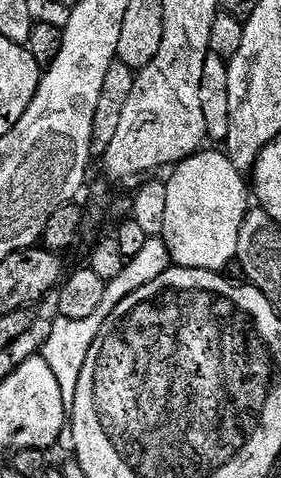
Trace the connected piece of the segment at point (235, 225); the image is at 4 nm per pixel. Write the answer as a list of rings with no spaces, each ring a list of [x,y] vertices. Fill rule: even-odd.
[[[203,149],[180,162],[170,173],[170,179],[165,183],[165,219],[162,220],[160,236],[168,248],[172,262],[178,268],[222,272],[222,268],[236,258],[236,239],[249,211],[242,172],[233,167],[226,152]]]

